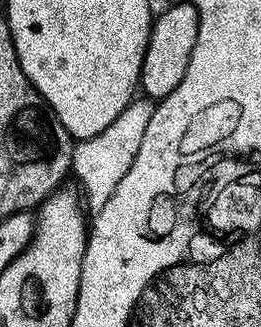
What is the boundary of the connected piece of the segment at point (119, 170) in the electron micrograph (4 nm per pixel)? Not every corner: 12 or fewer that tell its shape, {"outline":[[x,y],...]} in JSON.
{"outline":[[135,99],[70,167],[87,210],[104,207],[140,152],[153,100]]}

